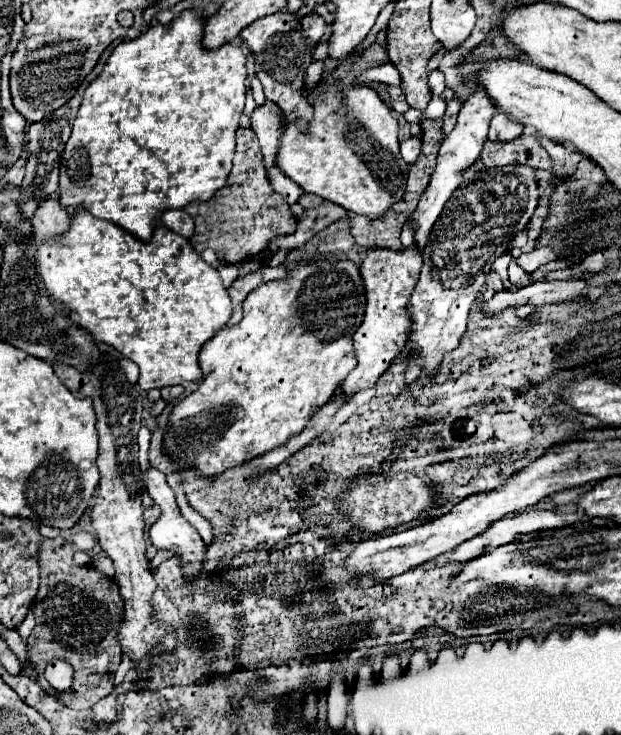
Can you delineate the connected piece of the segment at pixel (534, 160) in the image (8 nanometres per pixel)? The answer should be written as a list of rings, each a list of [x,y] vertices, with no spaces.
[[[523,134],[511,142],[491,142],[485,140],[481,162],[487,168],[499,168],[507,164],[527,164],[531,168],[551,168],[551,158],[533,134]]]

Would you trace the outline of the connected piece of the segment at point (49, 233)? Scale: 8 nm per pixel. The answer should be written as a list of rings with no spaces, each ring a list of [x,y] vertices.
[[[57,198],[43,200],[41,208],[37,208],[31,222],[33,222],[33,236],[35,236],[37,244],[65,234],[69,230],[69,226],[71,226],[71,218],[59,206]]]

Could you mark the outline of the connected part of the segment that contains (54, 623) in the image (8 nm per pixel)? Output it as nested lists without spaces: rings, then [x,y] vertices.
[[[63,536],[55,540],[43,538],[41,552],[39,552],[41,586],[39,586],[37,602],[35,602],[37,624],[27,640],[27,646],[29,646],[29,658],[35,664],[37,674],[41,676],[51,658],[63,658],[75,668],[73,688],[69,692],[51,692],[51,696],[61,700],[69,708],[91,708],[95,702],[99,702],[101,698],[113,692],[113,678],[121,662],[121,646],[117,640],[117,632],[123,620],[123,600],[117,592],[117,584],[113,578],[107,578],[93,566],[77,566],[71,554],[73,554],[73,544],[67,542]]]

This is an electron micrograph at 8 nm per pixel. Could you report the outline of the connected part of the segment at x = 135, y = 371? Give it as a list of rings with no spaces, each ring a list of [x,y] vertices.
[[[119,358],[119,366],[121,366],[123,372],[127,374],[129,384],[137,384],[137,376],[139,376],[139,368],[137,368],[137,364],[133,364],[133,362],[127,360],[127,358]]]

